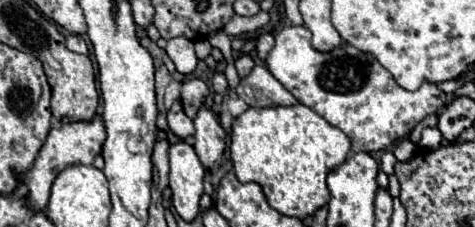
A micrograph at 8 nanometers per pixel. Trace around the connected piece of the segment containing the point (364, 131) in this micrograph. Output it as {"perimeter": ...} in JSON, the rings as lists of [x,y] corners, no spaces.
{"perimeter":[[[287,26],[275,34],[275,46],[265,58],[269,72],[301,104],[315,110],[329,124],[345,132],[353,152],[377,152],[403,140],[425,116],[447,104],[447,94],[437,84],[423,84],[415,92],[399,88],[393,76],[369,54],[351,44],[331,52],[317,52],[311,46],[311,32],[305,26]]]}

